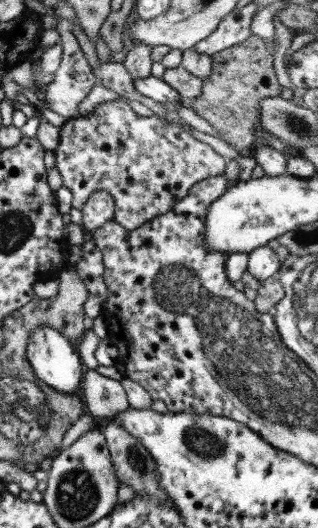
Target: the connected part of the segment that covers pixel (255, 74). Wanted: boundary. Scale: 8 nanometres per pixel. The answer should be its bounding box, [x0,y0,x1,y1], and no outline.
[189,35,281,153]

